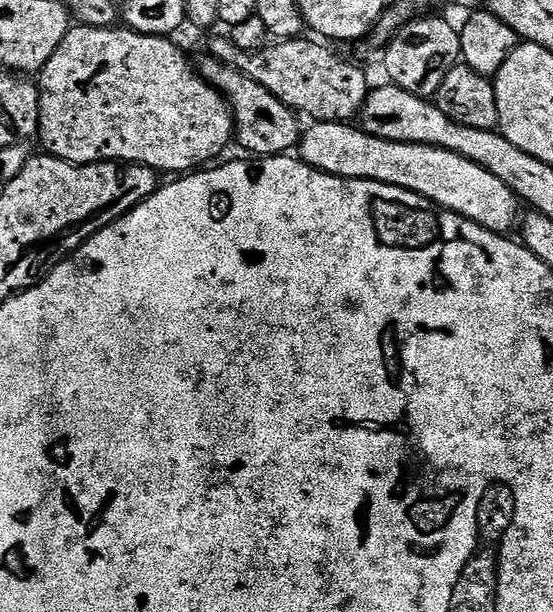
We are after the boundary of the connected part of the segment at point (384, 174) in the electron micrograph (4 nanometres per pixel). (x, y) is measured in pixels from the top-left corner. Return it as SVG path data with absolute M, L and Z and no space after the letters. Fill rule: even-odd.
M315 122L308 130L306 127L302 131L297 154L302 161L309 163L315 170L332 174L338 178L364 178L374 182L384 182L397 188L405 188L409 192L417 192L417 196L428 198L442 210L452 210L454 214L460 214L463 218L473 220L495 234L507 234L514 226L516 229L521 218L519 197L502 180L497 180L497 176L493 176L493 172L485 172L485 168L481 168L481 164L477 164L473 160L465 160L465 156L457 156L457 152L449 152L445 148L385 140L365 133L355 124Z

